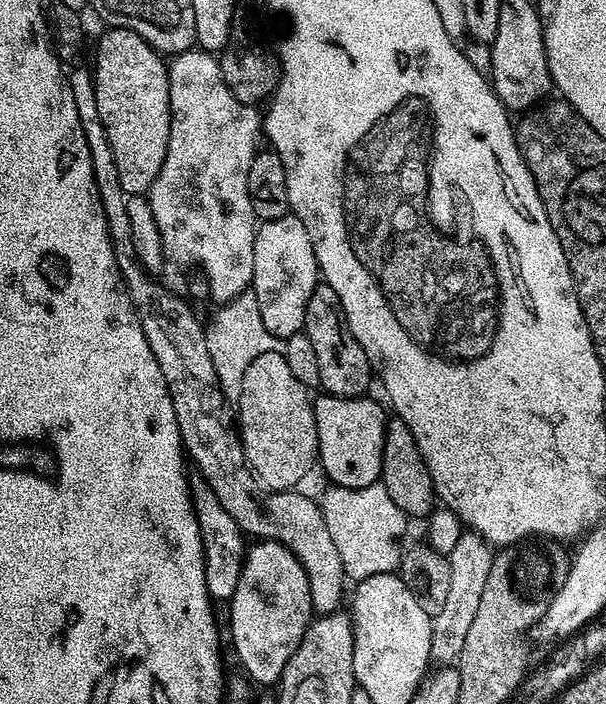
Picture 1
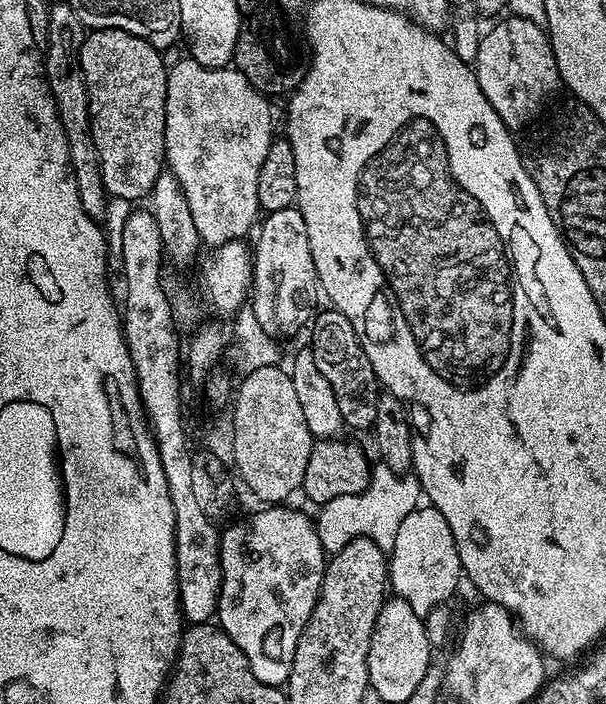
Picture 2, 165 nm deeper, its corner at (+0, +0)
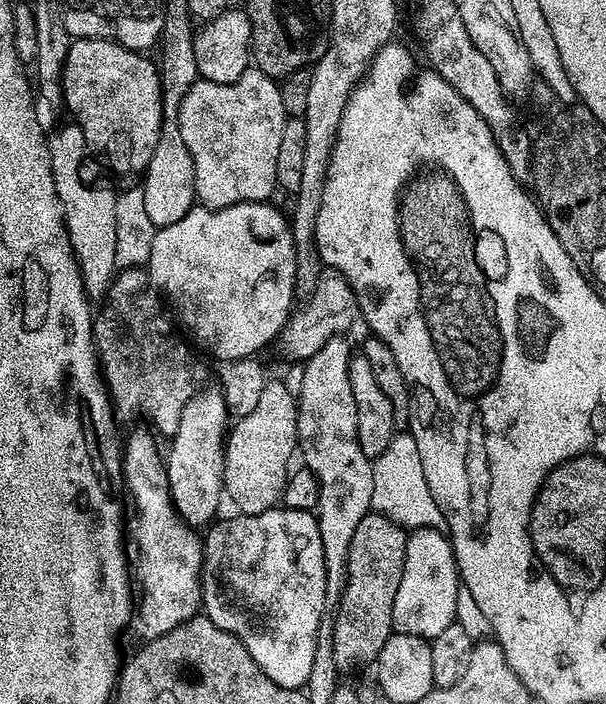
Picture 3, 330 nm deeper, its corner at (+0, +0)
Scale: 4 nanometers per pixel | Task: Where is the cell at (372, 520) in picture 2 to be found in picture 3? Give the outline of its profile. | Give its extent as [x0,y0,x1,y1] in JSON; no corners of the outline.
[371,434,444,530]

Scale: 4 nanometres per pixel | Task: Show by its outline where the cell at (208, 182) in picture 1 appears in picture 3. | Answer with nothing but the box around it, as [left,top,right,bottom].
[177,67,284,208]

